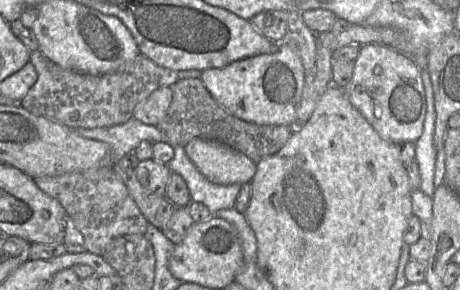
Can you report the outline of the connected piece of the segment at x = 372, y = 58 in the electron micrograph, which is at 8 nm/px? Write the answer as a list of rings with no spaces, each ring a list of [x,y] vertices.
[[[385,45],[360,46],[346,93],[353,107],[385,141],[415,144],[422,135],[427,109],[426,97],[421,70],[410,56]]]

